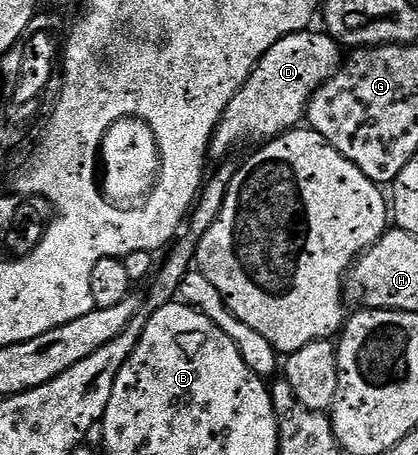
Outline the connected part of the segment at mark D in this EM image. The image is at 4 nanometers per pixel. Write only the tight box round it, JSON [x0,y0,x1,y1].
[209,29,343,161]

